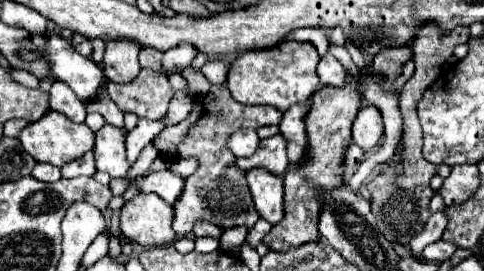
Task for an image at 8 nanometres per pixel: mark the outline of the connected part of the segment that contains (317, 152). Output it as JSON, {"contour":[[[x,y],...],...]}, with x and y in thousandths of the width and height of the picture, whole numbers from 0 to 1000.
{"contour":[[[719,277],[719,321],[707,321],[694,336],[690,321],[669,321],[649,351],[645,402],[632,424],[632,491],[640,513],[632,594],[616,616],[599,616],[587,653],[587,808],[558,845],[558,860],[541,882],[558,919],[591,926],[595,911],[612,911],[624,897],[657,889],[657,793],[661,793],[661,742],[653,712],[653,683],[669,697],[686,697],[707,668],[711,638],[711,557],[719,542],[723,513],[723,469],[727,439],[736,432],[744,402],[748,351],[736,328],[736,292]]]}

